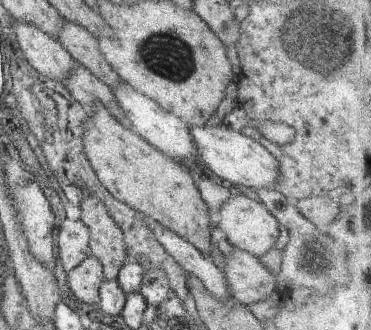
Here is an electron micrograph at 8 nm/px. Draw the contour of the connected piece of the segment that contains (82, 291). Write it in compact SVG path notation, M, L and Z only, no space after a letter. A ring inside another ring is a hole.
M91 254L67 273L68 286L76 298L92 306L99 302L100 285L105 279L103 266Z

